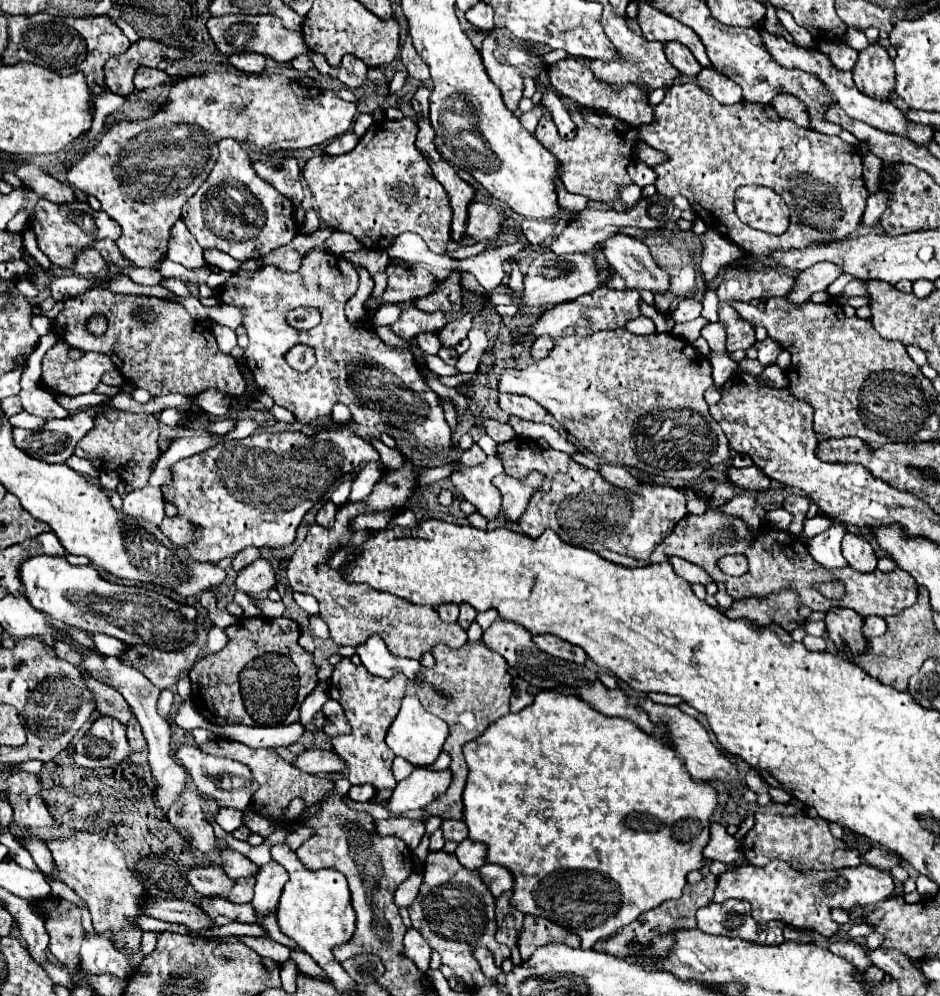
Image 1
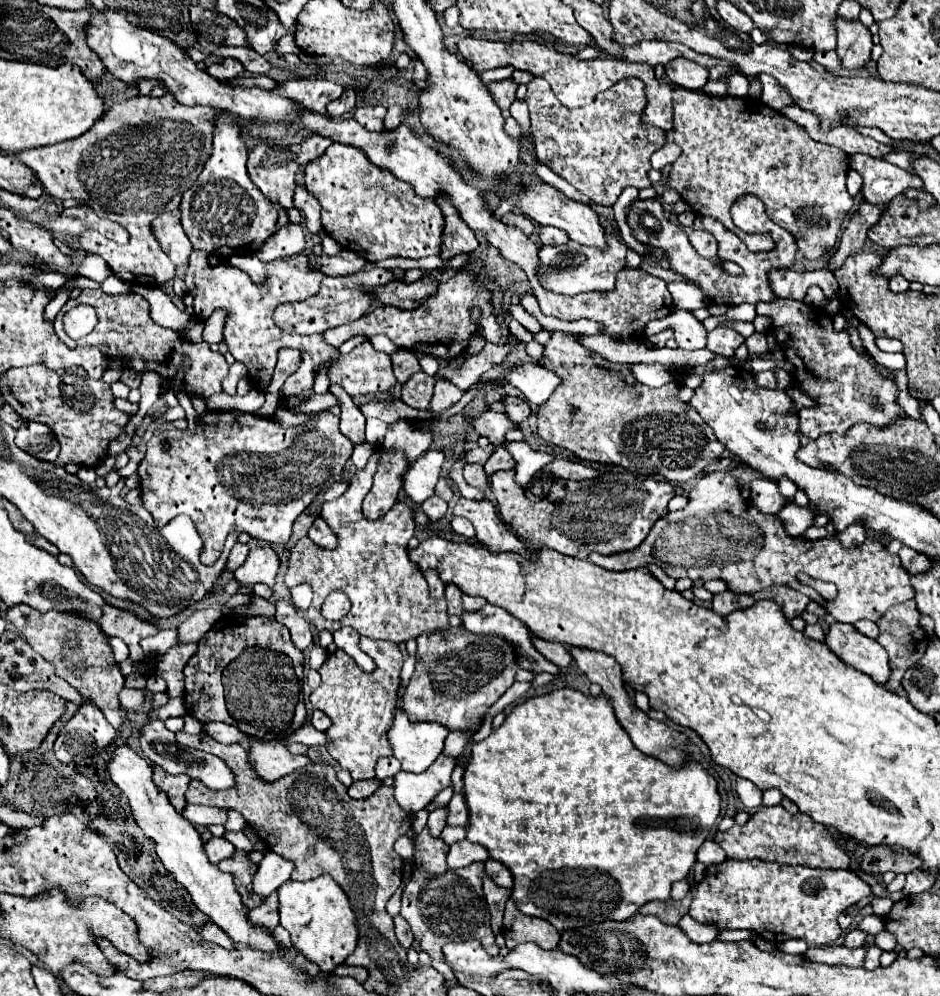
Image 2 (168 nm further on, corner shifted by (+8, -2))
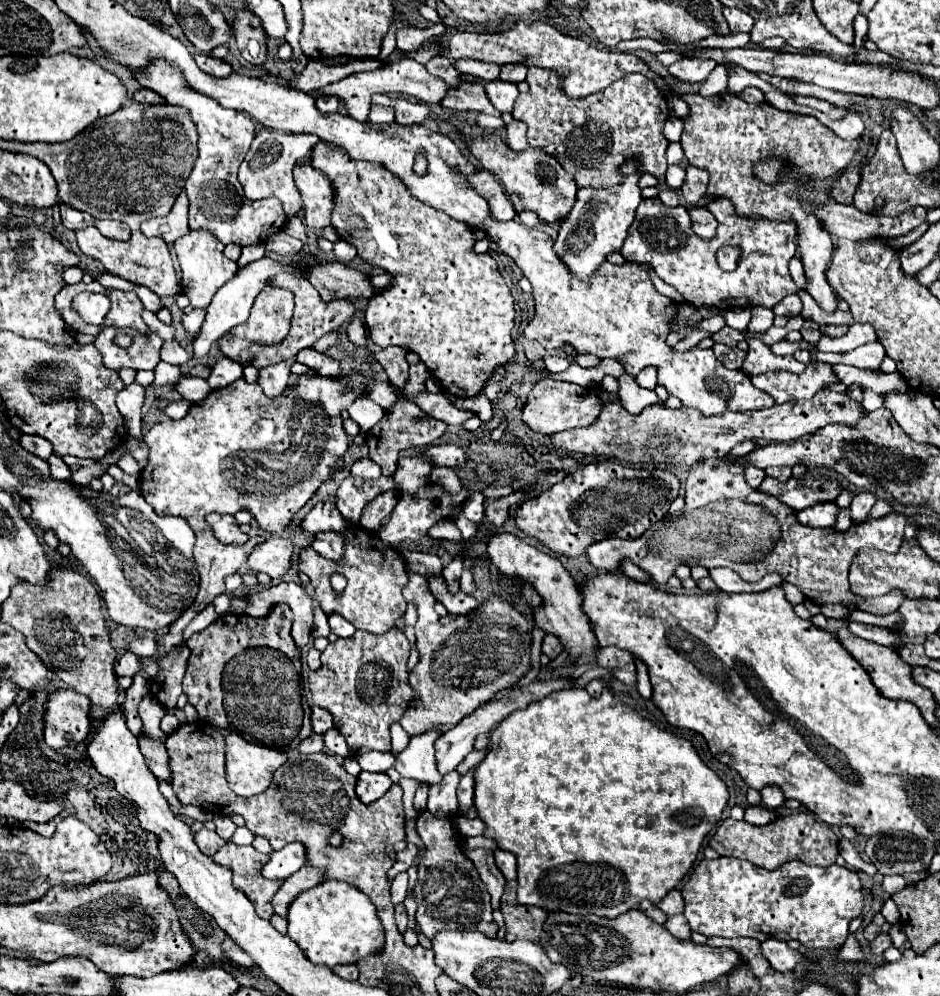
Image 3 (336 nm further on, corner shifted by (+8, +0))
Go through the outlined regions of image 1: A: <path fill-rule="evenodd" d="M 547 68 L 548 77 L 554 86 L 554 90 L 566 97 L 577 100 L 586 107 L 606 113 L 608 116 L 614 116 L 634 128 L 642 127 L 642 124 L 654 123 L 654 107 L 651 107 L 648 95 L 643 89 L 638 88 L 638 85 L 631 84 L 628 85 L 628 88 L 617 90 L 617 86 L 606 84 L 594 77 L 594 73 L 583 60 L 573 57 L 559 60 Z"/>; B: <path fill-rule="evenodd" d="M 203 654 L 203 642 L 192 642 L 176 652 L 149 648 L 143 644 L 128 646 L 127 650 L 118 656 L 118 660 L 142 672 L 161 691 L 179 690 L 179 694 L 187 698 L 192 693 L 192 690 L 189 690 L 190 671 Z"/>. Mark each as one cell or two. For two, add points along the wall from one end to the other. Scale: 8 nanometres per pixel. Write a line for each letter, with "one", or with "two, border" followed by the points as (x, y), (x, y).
A: one
B: one

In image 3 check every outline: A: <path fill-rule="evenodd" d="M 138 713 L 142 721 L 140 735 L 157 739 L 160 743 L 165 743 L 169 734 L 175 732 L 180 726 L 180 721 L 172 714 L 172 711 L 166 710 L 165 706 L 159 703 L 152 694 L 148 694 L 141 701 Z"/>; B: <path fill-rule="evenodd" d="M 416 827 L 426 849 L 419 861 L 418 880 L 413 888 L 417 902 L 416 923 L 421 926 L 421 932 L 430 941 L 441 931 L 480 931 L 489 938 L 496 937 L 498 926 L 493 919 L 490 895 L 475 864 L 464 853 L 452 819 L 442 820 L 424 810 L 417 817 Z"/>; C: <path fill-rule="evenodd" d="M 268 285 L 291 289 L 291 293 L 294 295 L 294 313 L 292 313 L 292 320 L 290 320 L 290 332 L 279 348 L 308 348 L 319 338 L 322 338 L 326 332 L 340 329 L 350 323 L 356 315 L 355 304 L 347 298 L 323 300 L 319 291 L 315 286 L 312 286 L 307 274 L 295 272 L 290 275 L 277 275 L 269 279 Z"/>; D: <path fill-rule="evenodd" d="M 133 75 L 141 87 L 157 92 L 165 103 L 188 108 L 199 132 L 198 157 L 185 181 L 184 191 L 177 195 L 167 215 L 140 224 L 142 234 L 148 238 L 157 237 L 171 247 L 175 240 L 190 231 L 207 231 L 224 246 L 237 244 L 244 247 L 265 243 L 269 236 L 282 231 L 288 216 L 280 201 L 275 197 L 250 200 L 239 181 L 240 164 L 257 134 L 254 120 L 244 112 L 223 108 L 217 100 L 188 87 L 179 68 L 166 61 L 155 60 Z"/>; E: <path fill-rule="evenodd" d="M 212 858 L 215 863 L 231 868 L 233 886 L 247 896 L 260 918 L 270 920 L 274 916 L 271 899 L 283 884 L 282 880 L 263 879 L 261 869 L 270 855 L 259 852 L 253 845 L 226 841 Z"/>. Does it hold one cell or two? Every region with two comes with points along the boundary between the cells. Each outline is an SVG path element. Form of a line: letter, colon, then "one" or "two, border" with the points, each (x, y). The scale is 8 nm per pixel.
A: two, border (167, 710), (160, 719), (159, 726), (168, 734)
B: one
C: one
D: two, border (184, 190), (188, 203), (187, 224), (190, 230)
E: one

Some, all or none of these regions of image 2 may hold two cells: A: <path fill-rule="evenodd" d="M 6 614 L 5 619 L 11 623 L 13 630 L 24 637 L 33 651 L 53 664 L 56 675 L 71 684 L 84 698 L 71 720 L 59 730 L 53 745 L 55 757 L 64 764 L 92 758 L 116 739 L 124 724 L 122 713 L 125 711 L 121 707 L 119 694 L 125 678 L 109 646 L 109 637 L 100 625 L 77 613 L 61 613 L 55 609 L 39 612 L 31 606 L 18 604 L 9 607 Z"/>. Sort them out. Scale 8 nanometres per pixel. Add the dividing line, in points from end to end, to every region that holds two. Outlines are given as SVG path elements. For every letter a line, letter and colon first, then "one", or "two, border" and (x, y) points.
A: two, border (84, 701), (91, 700), (104, 715), (104, 718), (118, 731)

